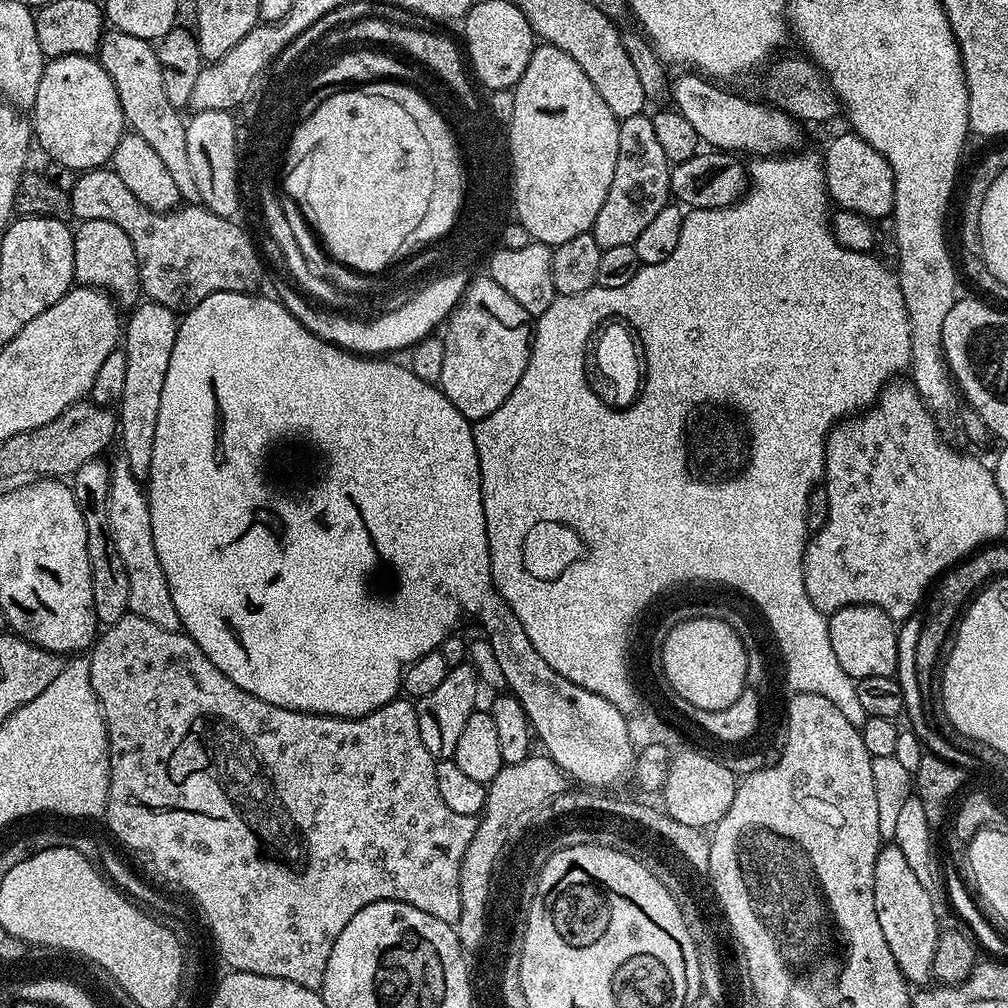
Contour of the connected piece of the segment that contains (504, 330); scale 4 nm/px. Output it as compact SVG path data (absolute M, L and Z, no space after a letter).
M486 274L468 281L464 297L442 328L446 361L438 385L467 420L475 422L494 414L510 398L510 390L518 386L518 378L522 378L532 353L533 331L533 317L498 282Z

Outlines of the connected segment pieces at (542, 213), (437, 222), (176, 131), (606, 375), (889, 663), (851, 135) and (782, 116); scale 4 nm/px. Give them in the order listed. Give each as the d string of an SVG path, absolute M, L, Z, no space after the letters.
M541 43L530 54L530 62L526 62L526 70L522 70L522 78L514 89L514 114L508 124L508 135L515 149L517 196L519 197L520 214L523 217L523 228L532 235L538 244L555 246L562 242L570 242L570 238L578 238L578 234L591 232L594 218L598 218L598 210L602 210L602 202L606 202L606 193L610 190L610 182L614 178L614 166L618 162L618 130L620 120L611 112L610 107L602 100L601 94L594 88L594 83L583 73L582 67L562 50L549 43Z
M404 82L373 84L371 87L348 86L343 89L347 96L376 96L376 100L388 100L388 104L396 104L396 108L400 108L400 112L404 112L404 116L416 124L416 132L420 132L420 140L424 140L424 148L428 148L428 160L432 160L432 192L428 192L428 204L424 204L424 212L420 220L416 220L416 229L439 230L457 218L460 199L466 194L466 172L462 167L462 152L450 124L437 112L427 95L419 92L419 96L415 90L415 87Z
M108 30L105 31L104 38L100 42L98 59L100 65L106 70L106 74L110 74L110 78L114 82L114 90L118 90L118 100L124 111L127 127L135 135L146 138L146 142L150 142L150 147L158 154L158 159L166 165L166 170L170 170L170 175L174 177L174 183L178 185L180 191L181 201L199 201L198 186L195 184L194 174L190 170L190 157L186 146L186 120L172 105L170 98L166 98L166 86L162 82L162 66L156 57L153 41L134 38L134 34Z
M613 313L592 324L588 345L578 358L578 367L586 374L584 388L591 392L593 402L599 404L601 409L624 416L631 414L632 408L640 408L640 400L646 399L648 378L652 373L648 345L646 337L629 316Z
M855 604L831 613L828 616L830 647L838 657L838 666L842 666L842 670L846 670L846 674L850 674L855 681L877 676L896 676L896 663L900 660L896 628L897 621L890 619L873 604Z
M844 130L841 136L836 136L829 142L828 149L823 149L822 159L829 197L835 203L837 200L836 204L841 209L857 212L872 222L878 221L879 216L891 217L896 189L892 167L874 146L870 146L870 142L851 130Z
M700 74L680 76L670 84L670 100L676 111L694 126L701 141L709 149L723 150L727 153L743 154L753 152L753 157L788 154L797 147L796 139L800 132L796 129L797 121L787 112L776 106L754 104L732 92L723 92L711 79Z

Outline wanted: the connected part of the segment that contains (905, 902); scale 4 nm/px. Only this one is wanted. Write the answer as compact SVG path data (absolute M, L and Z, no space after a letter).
M881 847L874 862L874 910L878 914L878 926L882 926L886 946L890 946L890 954L894 954L898 970L902 970L904 979L912 986L924 986L932 980L934 946L938 946L942 931L942 925L936 921L936 904L928 888L929 885L910 870L910 862L906 862L900 848Z

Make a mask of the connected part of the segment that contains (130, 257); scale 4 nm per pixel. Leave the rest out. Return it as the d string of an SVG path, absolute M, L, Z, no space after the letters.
M82 220L75 225L72 237L77 285L101 289L120 306L132 306L141 299L140 262L134 250L134 242L130 242L130 234L126 234L122 226L101 220Z

